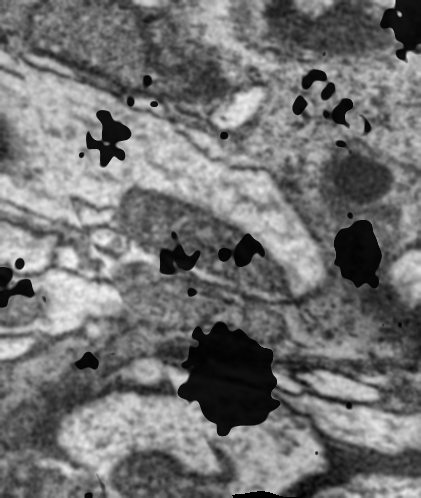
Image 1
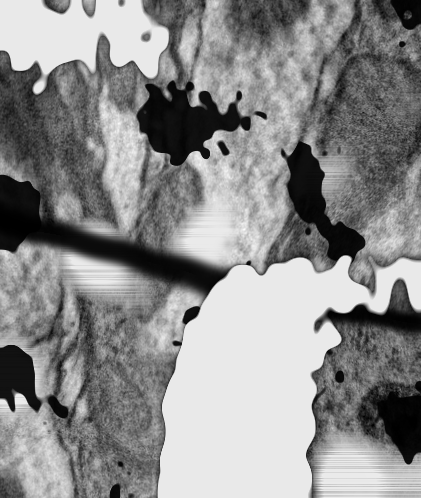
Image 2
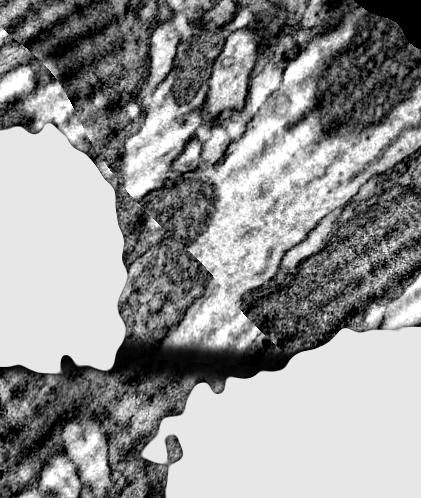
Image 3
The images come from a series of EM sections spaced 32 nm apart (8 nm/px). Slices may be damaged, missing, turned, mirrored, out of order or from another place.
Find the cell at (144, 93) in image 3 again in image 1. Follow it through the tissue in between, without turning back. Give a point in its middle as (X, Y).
(2, 346)

